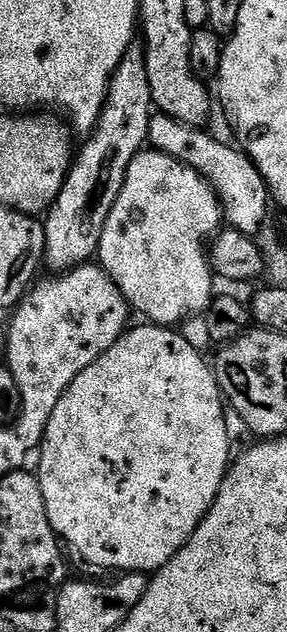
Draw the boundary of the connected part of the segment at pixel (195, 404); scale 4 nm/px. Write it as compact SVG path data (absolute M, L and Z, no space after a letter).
M142 322L139 328L133 328L123 332L111 348L104 350L104 354L100 354L100 358L96 358L92 366L88 366L88 370L80 373L72 382L72 386L64 390L60 402L56 402L56 410L52 410L52 418L48 418L46 432L42 436L42 461L39 462L38 468L36 467L36 475L40 490L44 490L48 522L59 538L67 545L70 543L88 563L95 564L98 568L119 568L117 571L122 574L153 574L186 545L188 538L208 514L212 502L216 502L216 494L224 482L227 468L232 463L232 455L230 456L230 432L226 429L227 409L224 407L222 389L218 387L214 369L206 360L207 357L188 346L181 331L173 327Z

